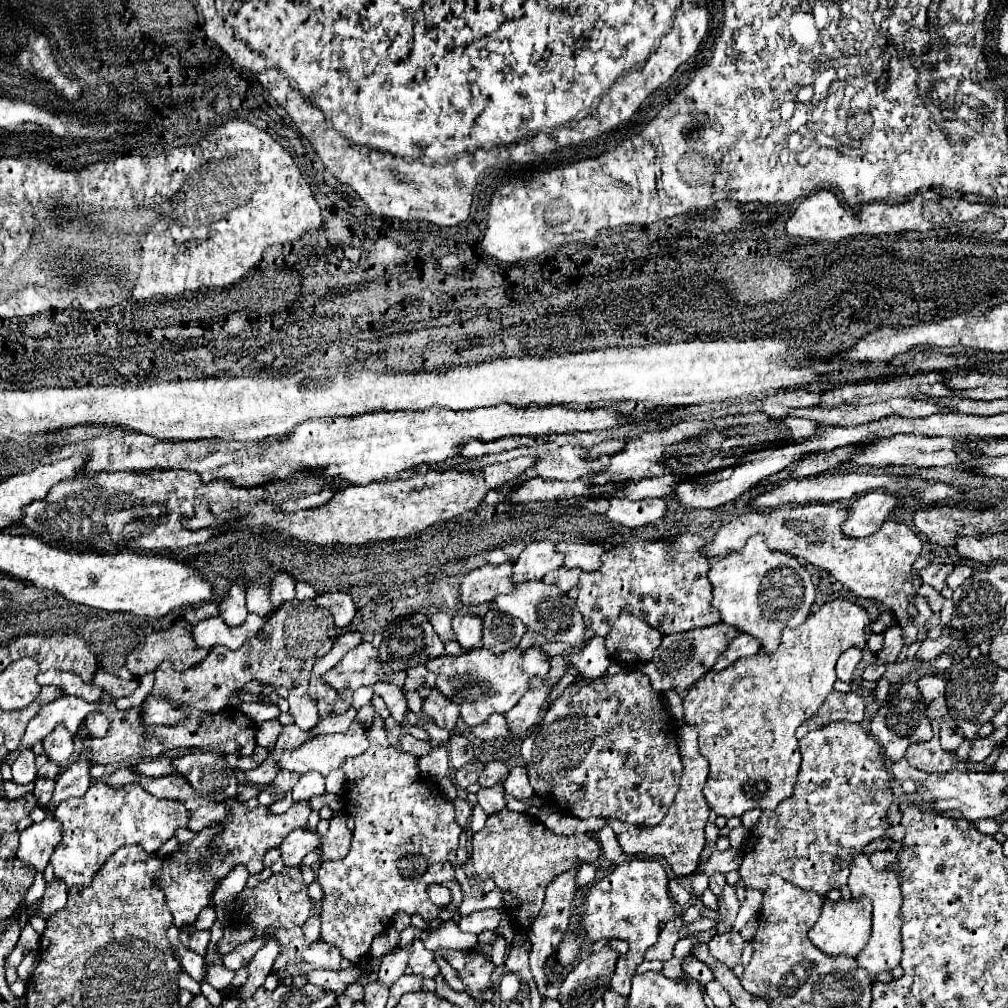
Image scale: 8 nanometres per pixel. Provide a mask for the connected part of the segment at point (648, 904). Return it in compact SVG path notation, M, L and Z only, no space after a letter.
M632 859L632 861L624 861L610 875L594 883L584 899L582 927L590 941L618 937L630 943L630 951L622 955L622 959L618 961L610 985L610 989L620 995L630 993L630 983L636 973L636 967L644 961L646 951L658 943L660 921L670 921L678 915L678 907L670 899L666 883L668 883L666 871L658 861Z

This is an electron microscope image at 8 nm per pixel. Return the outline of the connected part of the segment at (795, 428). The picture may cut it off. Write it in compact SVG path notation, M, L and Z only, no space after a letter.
M786 419L788 421L788 427L792 429L794 437L806 437L810 433L814 433L820 425L814 423L814 421L808 421L808 419Z

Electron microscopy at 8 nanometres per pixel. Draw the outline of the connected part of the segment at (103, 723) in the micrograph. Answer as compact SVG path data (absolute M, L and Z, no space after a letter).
M102 711L90 713L84 721L86 721L90 737L104 737L104 733L108 733L108 729L110 729L110 719Z

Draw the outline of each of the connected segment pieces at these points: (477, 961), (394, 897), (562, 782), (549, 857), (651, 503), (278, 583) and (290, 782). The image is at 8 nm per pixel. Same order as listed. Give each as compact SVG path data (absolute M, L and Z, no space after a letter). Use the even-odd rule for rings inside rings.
M446 951L444 959L458 971L458 977L466 985L466 993L474 1001L482 1001L482 993L490 987L490 975L494 971L492 959L478 951L476 957L470 957L466 951Z
M382 717L374 719L374 725L368 729L366 737L370 741L368 751L342 765L348 777L348 787L344 791L344 803L346 803L344 809L356 821L350 853L340 861L324 861L316 875L324 891L322 939L340 947L342 957L346 957L352 965L370 957L372 939L386 929L386 925L392 921L392 915L396 915L398 911L404 911L408 915L420 915L424 921L436 919L442 907L432 905L432 901L428 899L426 889L430 885L444 885L452 891L452 901L450 905L444 907L446 911L452 913L462 903L462 891L458 881L454 879L454 867L448 861L448 851L458 847L458 837L462 833L460 825L454 819L454 805L444 797L440 797L440 789L436 783L420 777L418 757L400 753L388 743ZM414 855L424 857L426 869L422 875L408 877L398 867L398 863L402 857L414 857Z
M640 671L570 683L542 713L540 721L524 735L520 747L534 791L560 811L580 819L608 817L654 827L672 805L684 771L678 755L676 723L666 713L664 697L652 689L650 677Z
M502 809L496 815L486 819L484 829L474 833L472 837L472 867L474 875L482 881L494 879L500 891L508 891L510 899L504 903L504 913L514 929L526 933L540 913L544 901L546 885L560 873L568 871L572 865L580 863L596 863L600 857L598 841L590 841L588 853L588 837L586 835L556 835L546 829L538 819L532 819L524 813Z
M610 499L608 517L624 527L644 527L648 523L656 523L662 519L666 511L666 499Z
M276 573L272 581L272 595L270 595L272 605L280 607L286 601L294 599L294 587L296 587L296 581L288 573Z
M280 769L278 771L278 775L276 775L276 779L274 779L274 783L270 785L274 791L278 791L278 793L286 793L288 789L292 789L294 785L296 785L296 781L298 781L298 773L292 773L292 771L286 771L286 769Z

